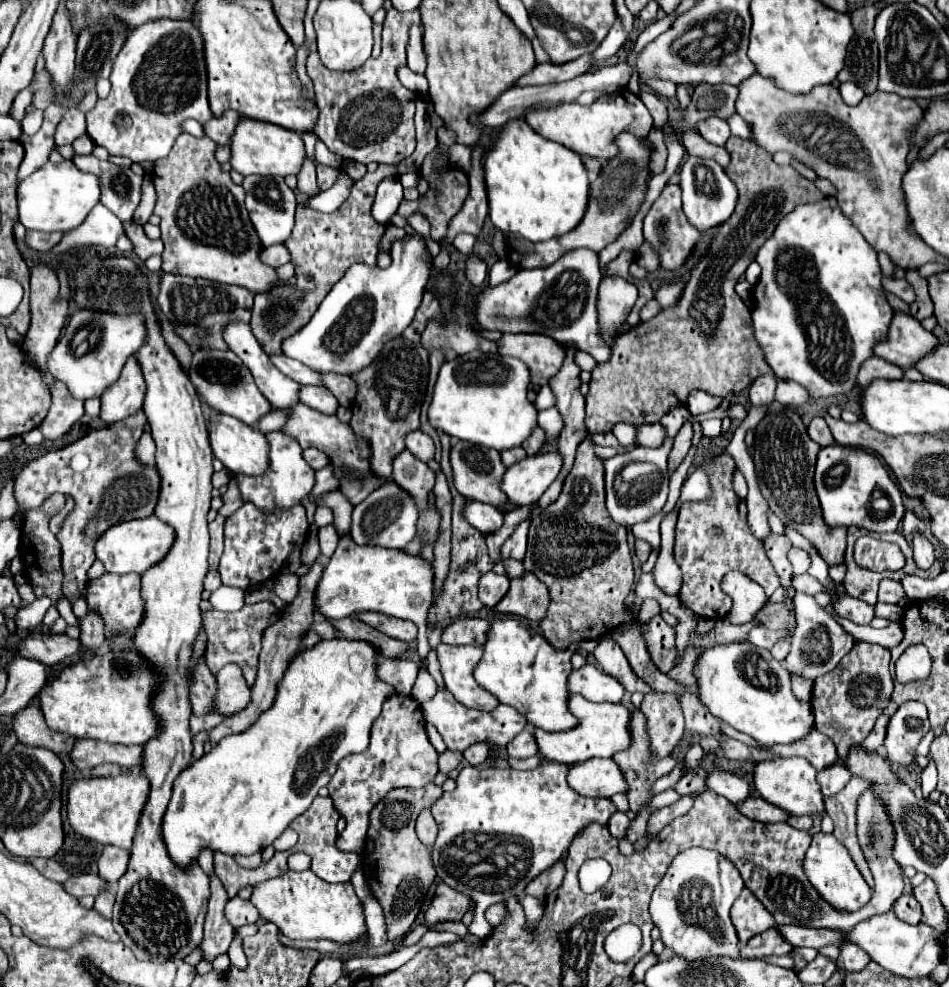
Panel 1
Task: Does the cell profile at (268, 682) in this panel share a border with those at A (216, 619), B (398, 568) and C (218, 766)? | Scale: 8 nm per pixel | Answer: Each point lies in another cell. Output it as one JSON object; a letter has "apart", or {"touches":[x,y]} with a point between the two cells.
{"A":{"touches":[261,648]},"B":{"touches":[315,589]},"C":{"touches":[270,706]}}

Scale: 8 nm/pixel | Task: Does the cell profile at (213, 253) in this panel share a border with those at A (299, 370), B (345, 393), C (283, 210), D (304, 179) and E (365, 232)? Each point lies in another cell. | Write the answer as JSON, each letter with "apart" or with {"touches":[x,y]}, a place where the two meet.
{"A":"apart","B":"apart","C":{"touches":[249,216]},"D":"apart","E":{"touches":[267,291]}}

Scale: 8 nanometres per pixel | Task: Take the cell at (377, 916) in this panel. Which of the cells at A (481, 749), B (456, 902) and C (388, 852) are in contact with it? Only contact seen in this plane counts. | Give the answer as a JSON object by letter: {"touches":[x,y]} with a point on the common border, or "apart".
{"A":"apart","B":"apart","C":{"touches":[376,899]}}

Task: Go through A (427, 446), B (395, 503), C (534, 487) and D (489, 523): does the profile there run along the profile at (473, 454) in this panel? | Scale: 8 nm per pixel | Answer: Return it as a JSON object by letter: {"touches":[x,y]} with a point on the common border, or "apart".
{"A":"apart","B":"apart","C":{"touches":[500,488]},"D":{"touches":[485,503]}}

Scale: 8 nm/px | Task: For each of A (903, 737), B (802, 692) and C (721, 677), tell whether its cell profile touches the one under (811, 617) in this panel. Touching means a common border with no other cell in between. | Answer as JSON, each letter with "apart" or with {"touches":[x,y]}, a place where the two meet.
{"A":"apart","B":{"touches":[803,676]},"C":{"touches":[787,669]}}

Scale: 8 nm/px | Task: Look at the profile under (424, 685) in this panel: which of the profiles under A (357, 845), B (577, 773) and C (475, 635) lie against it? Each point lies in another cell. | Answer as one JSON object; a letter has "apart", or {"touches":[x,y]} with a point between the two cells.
{"A":{"touches":[415,699]},"B":"apart","C":"apart"}

